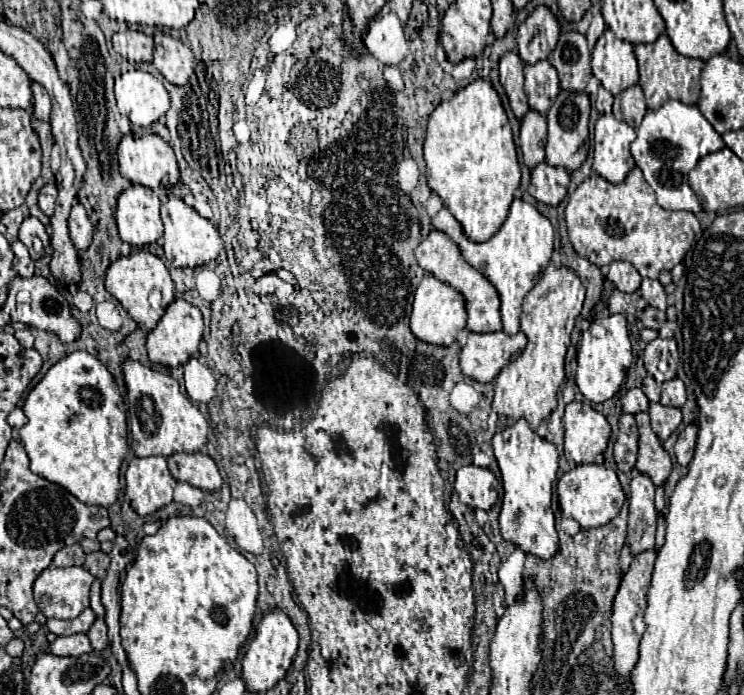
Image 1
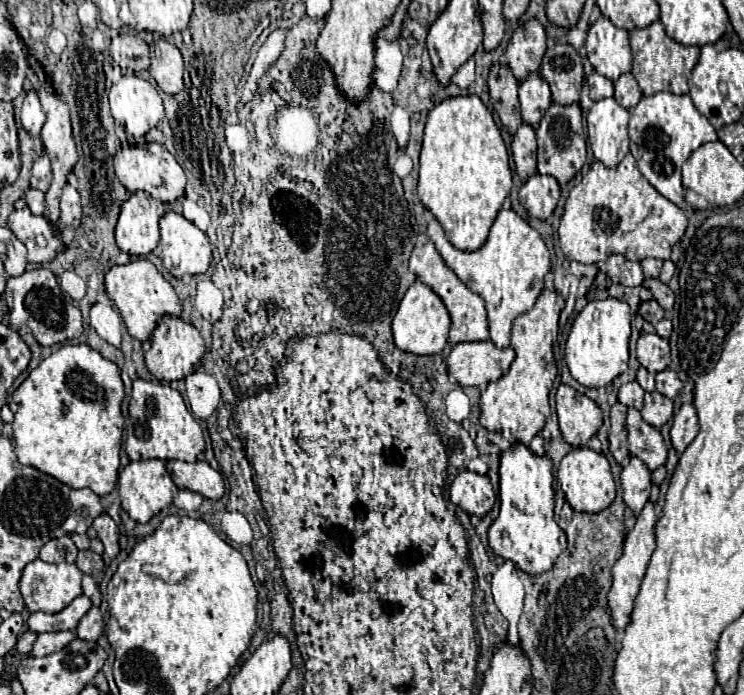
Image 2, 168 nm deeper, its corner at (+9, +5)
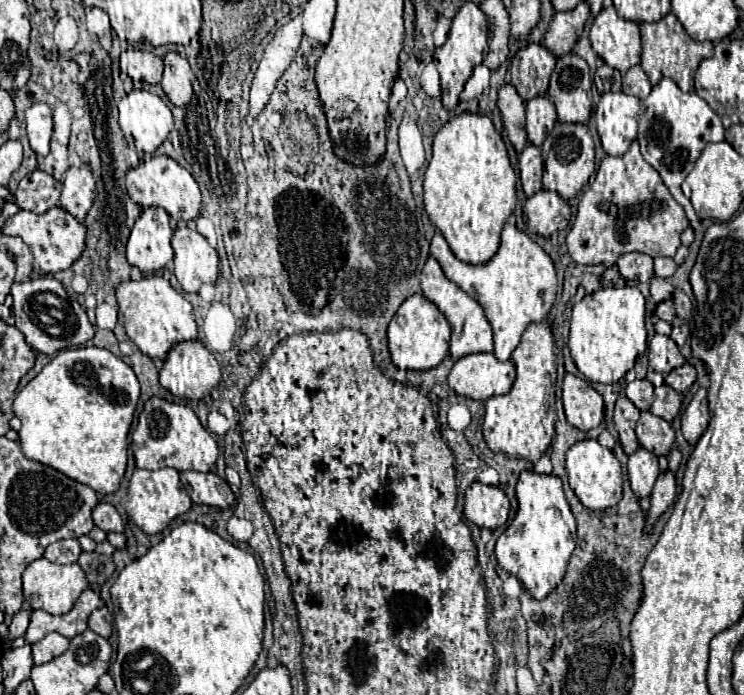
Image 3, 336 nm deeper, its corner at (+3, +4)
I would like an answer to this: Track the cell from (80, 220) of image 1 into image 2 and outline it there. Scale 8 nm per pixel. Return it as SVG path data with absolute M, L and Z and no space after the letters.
M65 184L63 194L61 194L59 224L77 228L79 222L81 222L81 198L79 198L79 192L71 184Z

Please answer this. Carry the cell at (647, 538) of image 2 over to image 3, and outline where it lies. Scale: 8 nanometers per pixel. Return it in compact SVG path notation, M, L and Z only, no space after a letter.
M665 471L659 475L653 493L651 493L651 507L647 513L647 523L645 523L645 535L651 533L655 521L661 517L661 513L675 501L675 475L671 471Z

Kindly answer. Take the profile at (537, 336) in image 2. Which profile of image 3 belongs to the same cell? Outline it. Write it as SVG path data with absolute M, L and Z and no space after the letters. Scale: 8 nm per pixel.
M549 319L531 323L517 349L511 355L517 367L517 377L509 393L487 399L483 437L491 451L501 451L511 457L537 461L549 447L555 435L555 383L557 383L557 355L551 335Z

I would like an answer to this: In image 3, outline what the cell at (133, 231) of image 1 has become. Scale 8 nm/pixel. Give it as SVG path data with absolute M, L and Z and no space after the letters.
M147 207L135 221L127 241L127 261L143 273L155 273L173 257L171 239L173 229L163 207Z

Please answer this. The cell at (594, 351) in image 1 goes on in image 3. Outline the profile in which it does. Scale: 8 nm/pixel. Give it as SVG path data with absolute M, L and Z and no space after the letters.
M635 287L601 289L585 295L571 315L569 351L577 369L593 383L617 383L647 349L645 297Z

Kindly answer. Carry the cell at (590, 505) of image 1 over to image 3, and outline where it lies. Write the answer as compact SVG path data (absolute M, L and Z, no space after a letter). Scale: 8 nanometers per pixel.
M587 439L587 441L579 441L575 443L569 451L567 451L567 463L565 463L567 475L569 475L569 485L575 491L577 499L591 511L601 511L601 509L609 509L615 507L621 501L621 465L615 459L615 455L601 447L597 441Z

